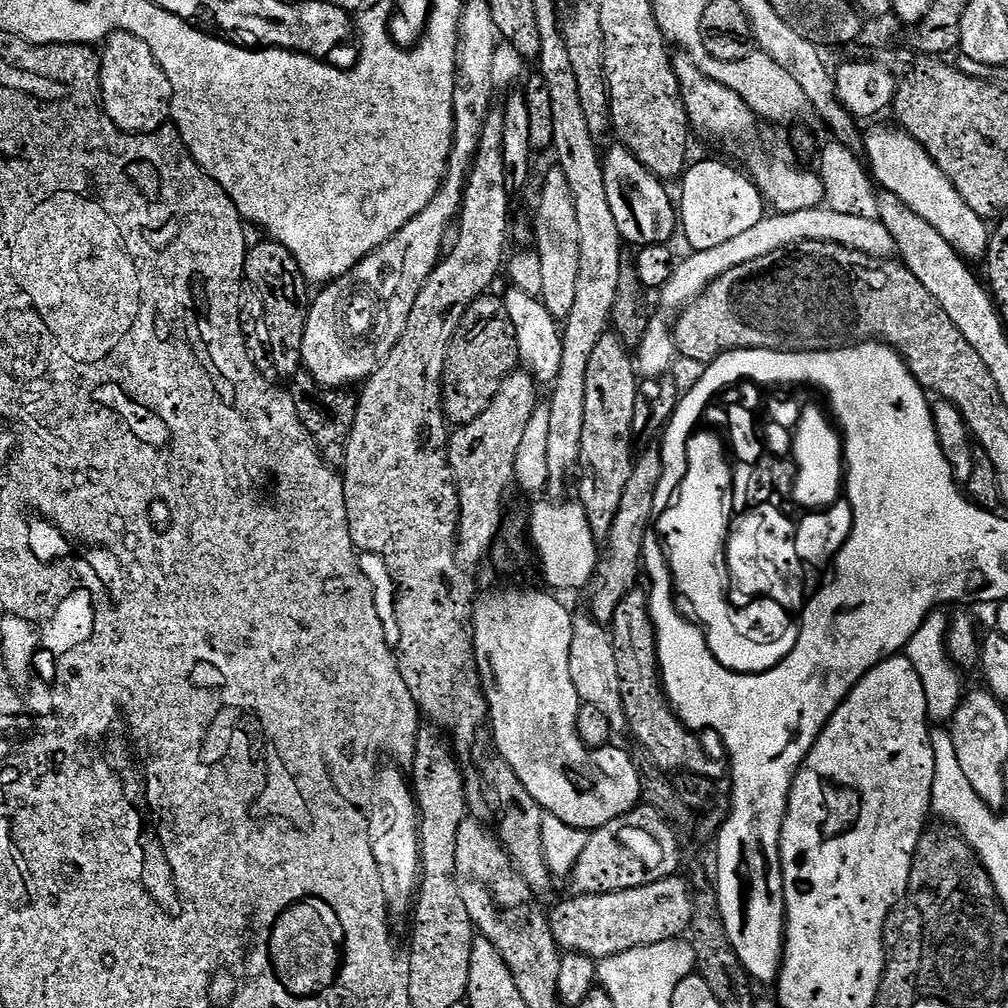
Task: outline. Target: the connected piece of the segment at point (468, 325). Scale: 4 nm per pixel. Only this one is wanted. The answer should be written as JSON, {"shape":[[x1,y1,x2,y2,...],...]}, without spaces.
{"shape":[[492,295,479,296,466,310,450,342,448,357,444,363,444,415,456,426,474,422,474,418,478,418,478,414,482,414,486,406,494,402,498,386,502,386,502,382,506,382,509,374,517,371,521,363,518,335,507,314,507,308,499,295]]}

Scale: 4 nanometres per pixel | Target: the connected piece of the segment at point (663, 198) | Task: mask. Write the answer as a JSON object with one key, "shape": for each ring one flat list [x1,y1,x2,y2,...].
{"shape":[[615,146,603,157,606,178,606,198,610,198,610,211,618,222,621,240,629,245,668,244,671,236,678,232,678,208,668,197,665,185,630,150]]}

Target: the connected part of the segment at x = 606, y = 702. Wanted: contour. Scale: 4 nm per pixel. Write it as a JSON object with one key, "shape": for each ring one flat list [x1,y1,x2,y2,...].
{"shape":[[588,614,572,617,570,678,574,678,574,690,578,690,581,704,595,706,609,720,612,729,627,729,628,719,622,706,622,686,618,682,618,661,614,658,611,631]]}

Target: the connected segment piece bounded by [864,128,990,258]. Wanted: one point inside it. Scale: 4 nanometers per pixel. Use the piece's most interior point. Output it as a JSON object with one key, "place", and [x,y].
{"place":[900,166]}

